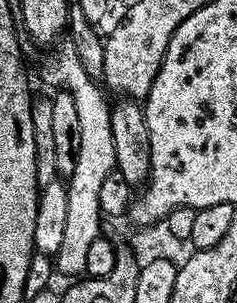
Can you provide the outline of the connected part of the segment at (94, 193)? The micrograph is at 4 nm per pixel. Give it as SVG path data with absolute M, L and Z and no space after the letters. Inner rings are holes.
M65 41L56 48L54 55L45 59L45 75L54 79L58 88L74 98L80 122L79 157L75 160L75 173L67 177L67 216L65 235L54 258L54 268L61 276L78 278L85 272L88 250L100 238L99 192L107 175L116 168L114 134L111 131L111 99L102 84L92 79L79 62L75 45ZM102 91L102 92L101 92ZM105 95L106 96L105 96ZM109 99L110 101L109 101Z

